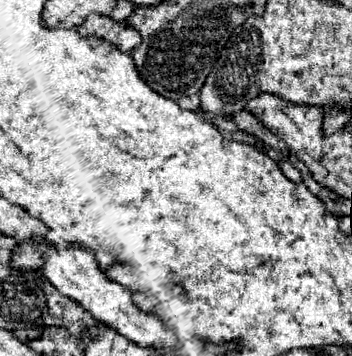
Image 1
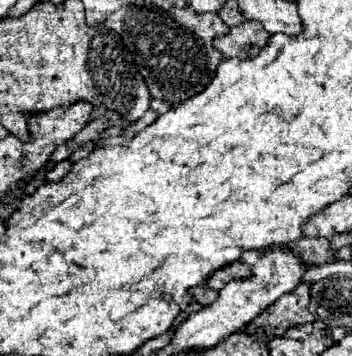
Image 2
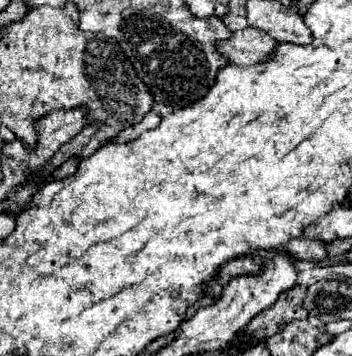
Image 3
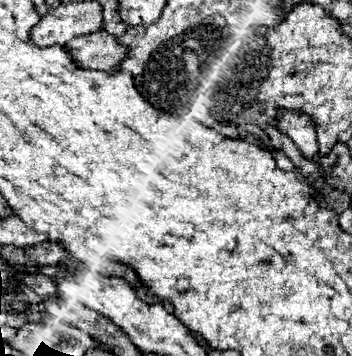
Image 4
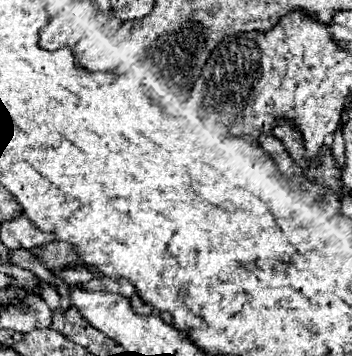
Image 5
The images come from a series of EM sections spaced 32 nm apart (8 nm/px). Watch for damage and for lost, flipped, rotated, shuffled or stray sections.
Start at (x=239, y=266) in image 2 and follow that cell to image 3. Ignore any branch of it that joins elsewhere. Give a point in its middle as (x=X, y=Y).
(x=248, y=266)

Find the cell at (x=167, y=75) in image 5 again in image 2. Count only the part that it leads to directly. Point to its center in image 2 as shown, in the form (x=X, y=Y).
(x=153, y=16)

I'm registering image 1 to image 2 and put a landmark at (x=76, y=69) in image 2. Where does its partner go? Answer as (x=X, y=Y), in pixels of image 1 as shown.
(x=273, y=65)

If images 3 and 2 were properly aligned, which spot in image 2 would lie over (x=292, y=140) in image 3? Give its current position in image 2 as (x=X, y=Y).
(x=291, y=148)

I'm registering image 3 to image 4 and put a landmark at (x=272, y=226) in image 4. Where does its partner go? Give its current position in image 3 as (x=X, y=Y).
(x=84, y=232)

